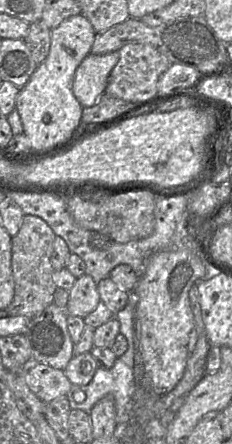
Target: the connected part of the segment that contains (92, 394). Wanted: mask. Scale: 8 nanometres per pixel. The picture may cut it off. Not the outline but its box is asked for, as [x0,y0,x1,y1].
[67,358,134,425]

